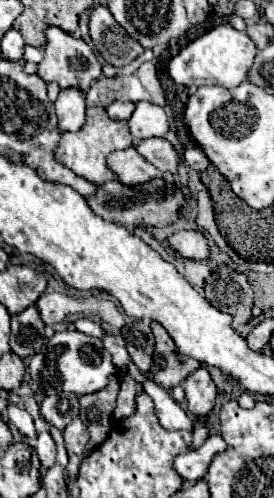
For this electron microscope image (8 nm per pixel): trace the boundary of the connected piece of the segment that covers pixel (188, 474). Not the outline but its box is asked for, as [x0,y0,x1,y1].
[173,434,227,482]

